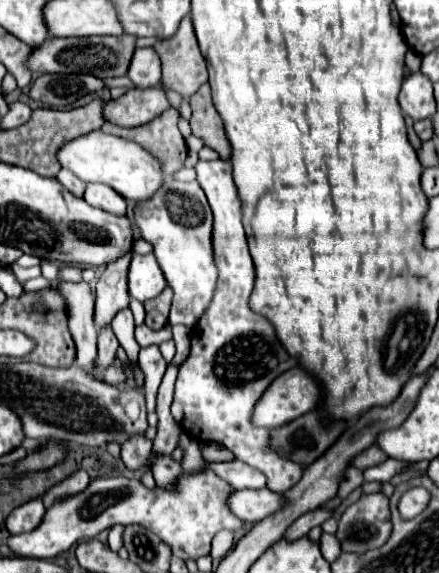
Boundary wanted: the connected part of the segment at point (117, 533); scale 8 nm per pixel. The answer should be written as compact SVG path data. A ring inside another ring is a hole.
M117 524L113 526L108 535L109 548L112 551L118 552L123 546L125 526Z

